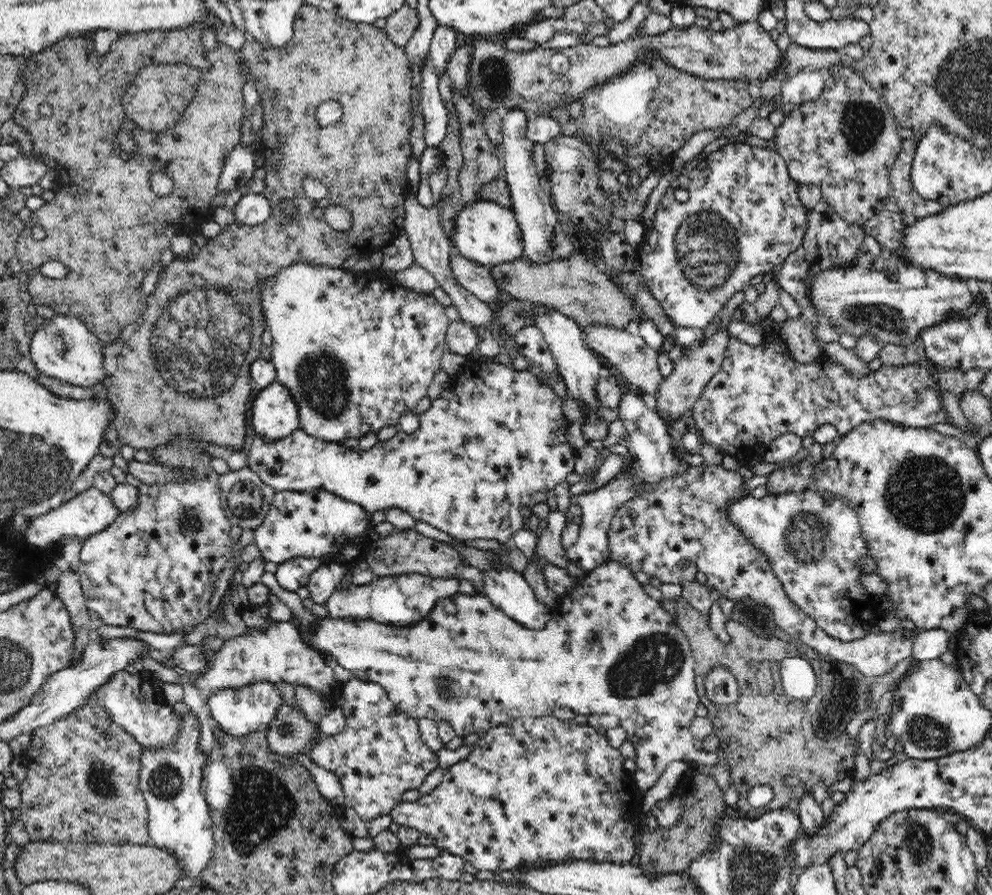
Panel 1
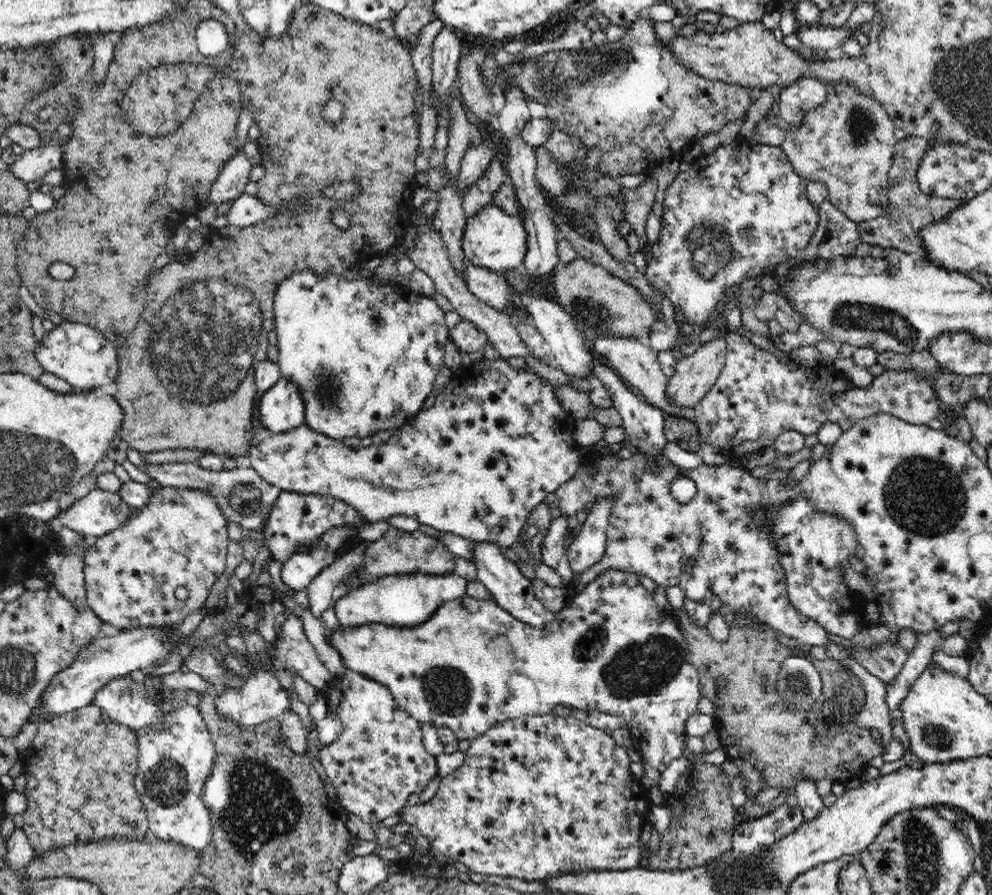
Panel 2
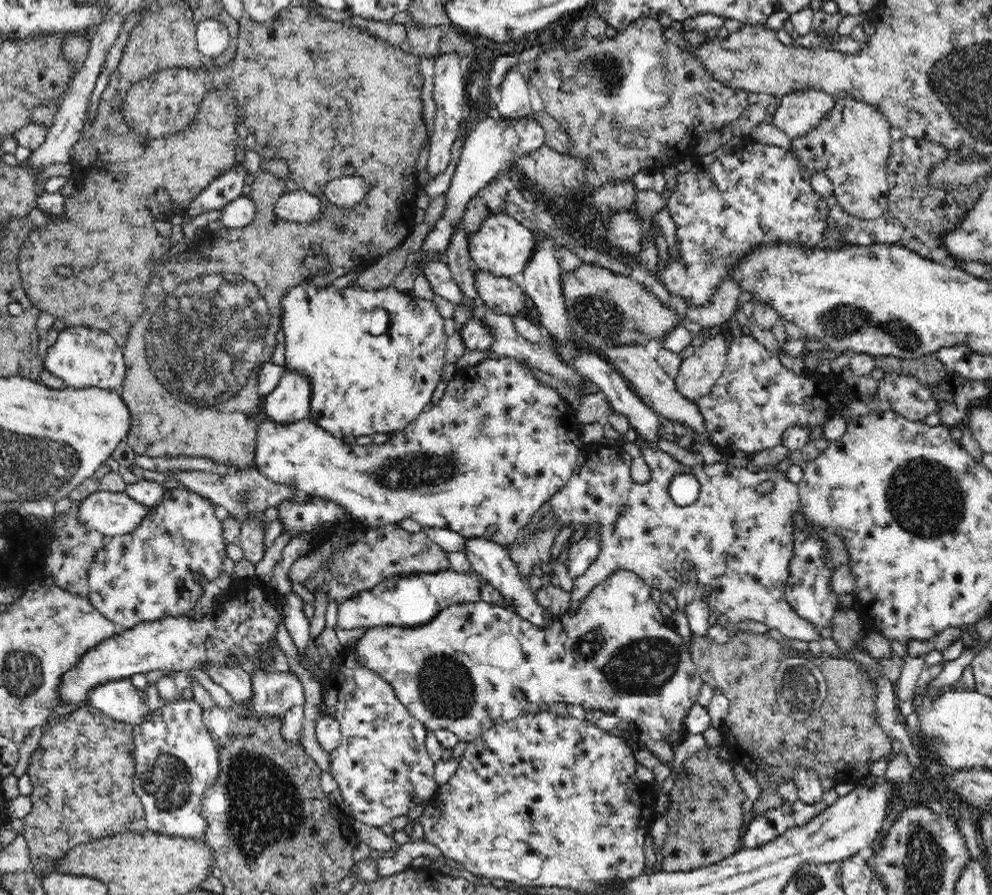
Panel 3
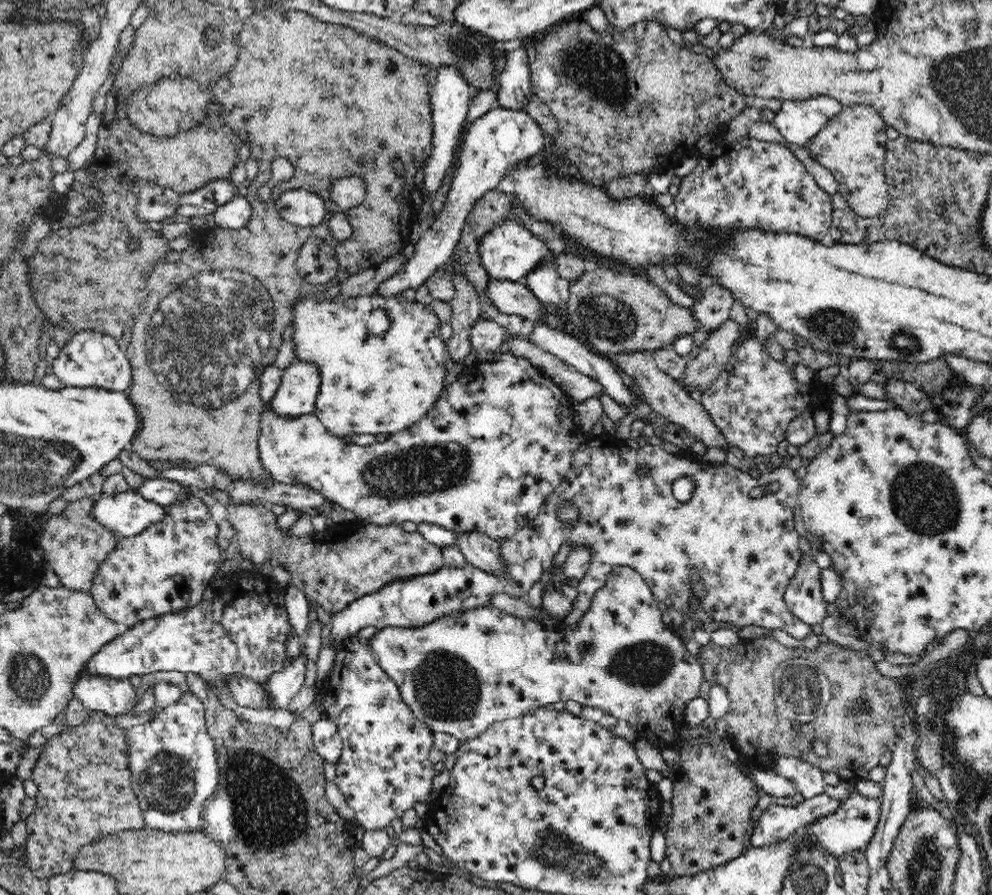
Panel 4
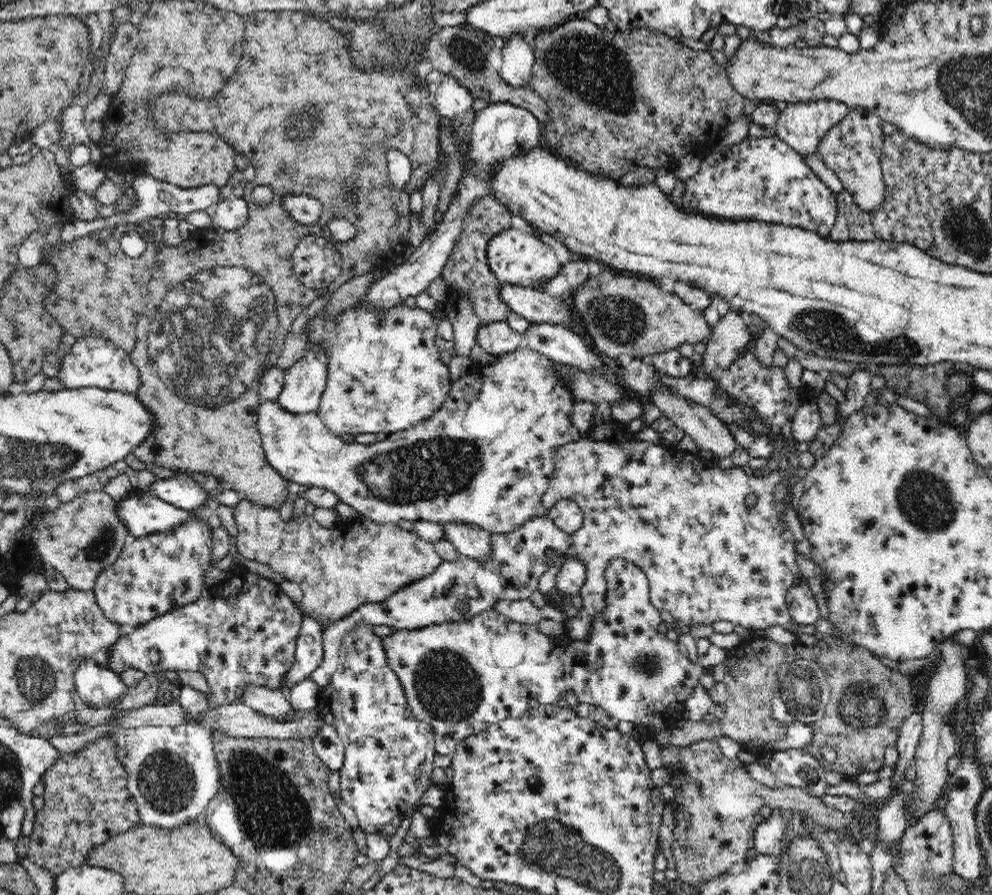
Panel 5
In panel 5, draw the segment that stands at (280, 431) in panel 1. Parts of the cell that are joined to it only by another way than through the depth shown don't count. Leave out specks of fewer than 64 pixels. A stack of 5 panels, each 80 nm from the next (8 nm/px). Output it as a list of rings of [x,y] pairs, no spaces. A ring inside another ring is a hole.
[[[317,343],[286,369],[284,384],[277,402],[292,414],[316,413],[328,379],[326,346]]]

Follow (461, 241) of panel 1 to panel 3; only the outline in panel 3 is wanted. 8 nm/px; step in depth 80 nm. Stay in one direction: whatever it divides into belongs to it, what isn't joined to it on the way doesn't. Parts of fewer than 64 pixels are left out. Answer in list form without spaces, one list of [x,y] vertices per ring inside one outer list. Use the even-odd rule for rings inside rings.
[[[500,210],[486,218],[478,233],[472,234],[471,240],[467,242],[467,249],[476,269],[492,273],[494,276],[509,278],[527,268],[528,261],[534,256],[536,245],[538,243],[534,232]]]

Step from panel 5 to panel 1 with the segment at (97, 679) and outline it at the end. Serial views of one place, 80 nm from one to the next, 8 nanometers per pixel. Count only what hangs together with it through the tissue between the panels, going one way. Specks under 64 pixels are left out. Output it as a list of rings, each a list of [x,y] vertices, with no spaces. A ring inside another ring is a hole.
[[[120,671],[96,690],[96,700],[105,708],[108,716],[131,734],[143,748],[146,746],[164,746],[176,739],[176,730],[180,730],[180,714],[177,707],[167,704],[159,694],[158,686],[142,680],[140,674]]]

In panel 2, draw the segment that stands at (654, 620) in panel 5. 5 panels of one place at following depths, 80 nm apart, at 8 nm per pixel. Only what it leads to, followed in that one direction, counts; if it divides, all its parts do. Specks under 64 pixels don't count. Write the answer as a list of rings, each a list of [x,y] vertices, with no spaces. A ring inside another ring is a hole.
[[[611,570],[604,573],[596,581],[584,589],[583,593],[568,599],[568,603],[556,614],[556,619],[548,622],[546,626],[538,629],[532,627],[526,622],[520,622],[519,619],[508,614],[504,608],[498,607],[493,600],[477,600],[468,595],[460,598],[458,601],[448,601],[440,606],[439,610],[428,621],[415,627],[394,627],[388,625],[362,625],[355,627],[342,627],[336,632],[332,632],[332,647],[340,653],[341,662],[350,666],[352,670],[360,671],[364,675],[368,675],[376,682],[383,683],[387,686],[395,697],[395,701],[400,707],[404,708],[411,718],[418,720],[421,724],[430,724],[439,729],[441,726],[448,727],[454,731],[458,740],[475,739],[489,728],[492,728],[498,723],[513,720],[518,716],[525,715],[545,715],[552,713],[552,709],[558,705],[564,705],[569,710],[578,709],[587,714],[594,710],[606,713],[609,715],[619,716],[626,721],[625,725],[629,728],[629,733],[638,740],[640,744],[640,754],[642,757],[642,766],[644,774],[641,778],[641,783],[646,788],[651,788],[660,780],[662,772],[674,758],[682,758],[686,756],[689,761],[700,761],[705,765],[720,766],[727,760],[722,747],[719,747],[711,752],[705,750],[701,753],[688,753],[686,751],[686,722],[690,716],[693,716],[697,710],[698,700],[701,698],[699,692],[699,674],[696,667],[693,666],[691,653],[689,652],[687,643],[683,638],[679,624],[667,612],[659,610],[654,602],[654,598],[639,581],[639,575],[630,571]]]

